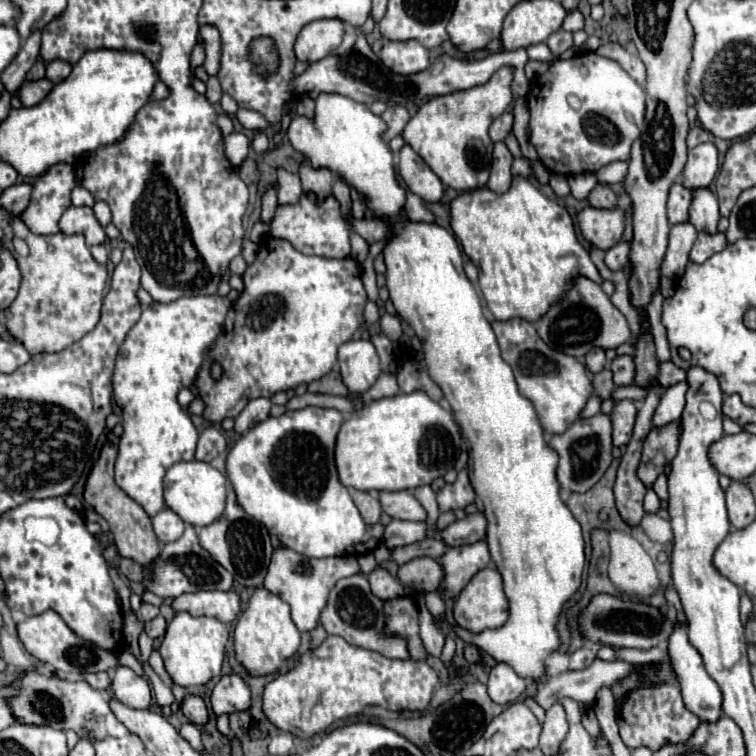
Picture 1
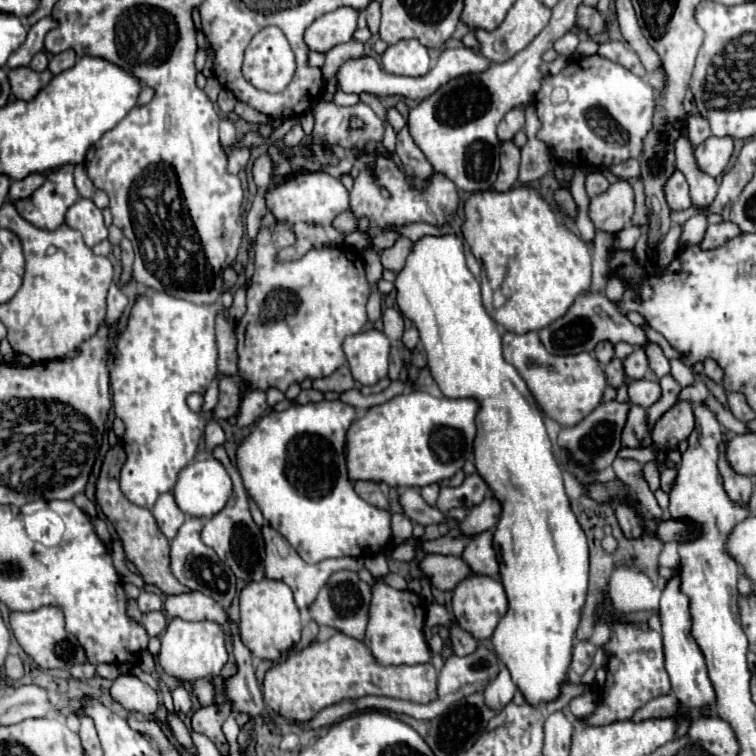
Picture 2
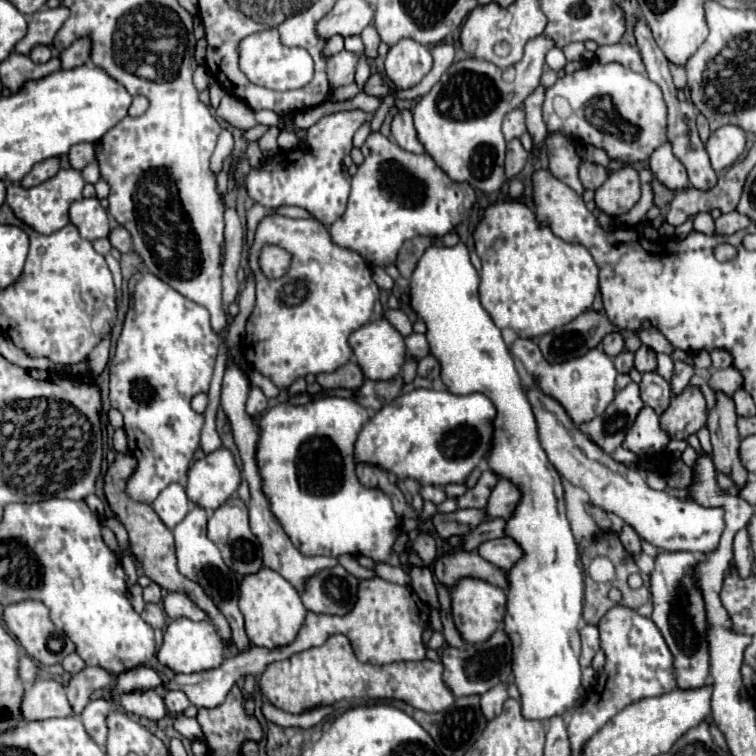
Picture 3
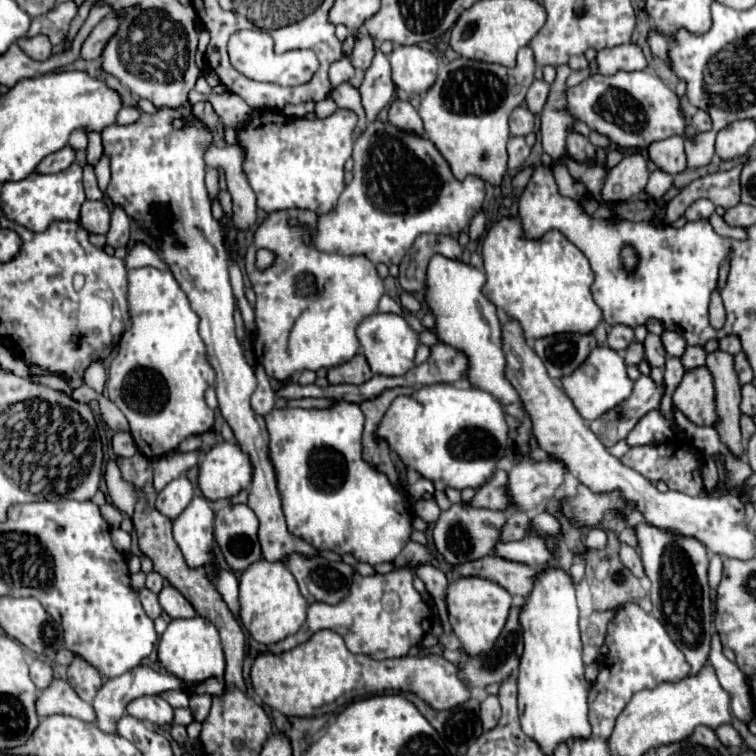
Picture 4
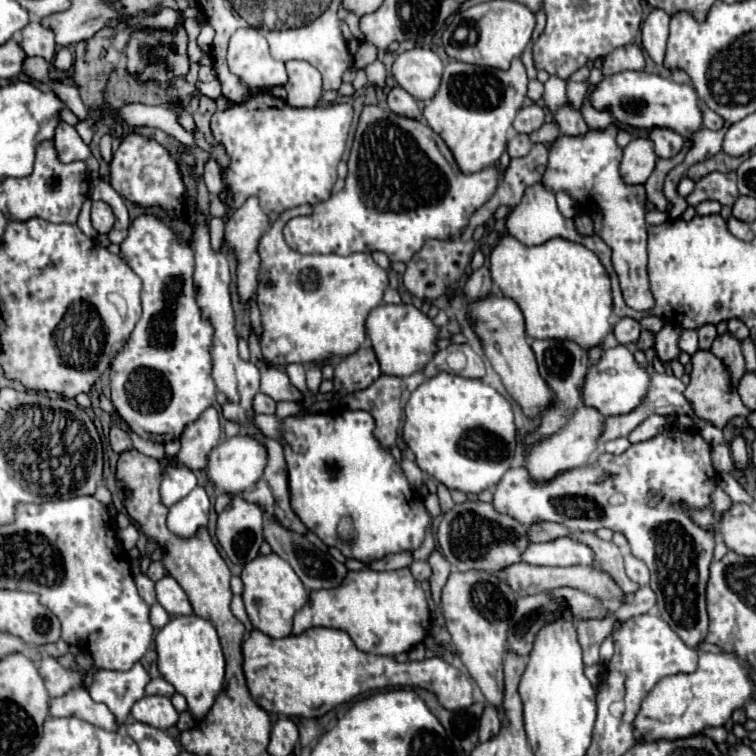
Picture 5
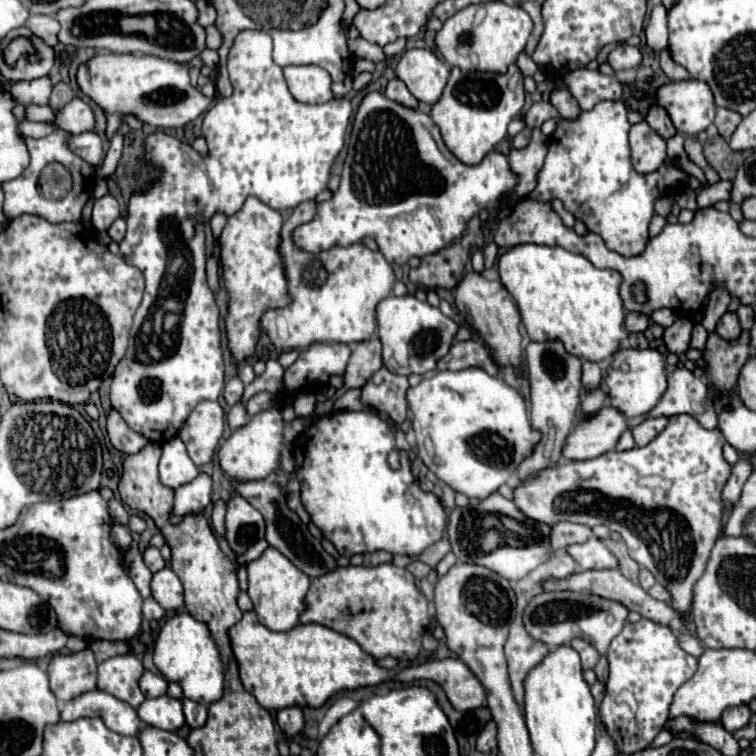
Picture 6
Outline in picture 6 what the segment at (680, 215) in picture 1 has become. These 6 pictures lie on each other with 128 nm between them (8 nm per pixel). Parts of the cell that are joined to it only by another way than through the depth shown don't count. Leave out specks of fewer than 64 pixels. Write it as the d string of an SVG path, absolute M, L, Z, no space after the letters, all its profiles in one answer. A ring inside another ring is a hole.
M652 104L652 106L648 108L646 120L648 120L648 124L650 124L660 136L664 136L664 138L670 138L670 136L676 132L674 124L670 122L668 112L664 112L664 108L660 108L658 104Z

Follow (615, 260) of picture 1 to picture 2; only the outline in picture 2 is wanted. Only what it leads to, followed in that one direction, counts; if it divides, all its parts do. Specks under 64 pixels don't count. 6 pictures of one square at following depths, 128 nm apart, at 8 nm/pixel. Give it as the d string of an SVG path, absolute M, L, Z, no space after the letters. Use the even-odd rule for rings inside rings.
M628 226L628 228L624 228L624 230L618 232L614 246L620 248L620 250L622 248L624 250L630 250L630 248L634 248L634 244L636 244L638 238L640 238L640 228L638 226Z

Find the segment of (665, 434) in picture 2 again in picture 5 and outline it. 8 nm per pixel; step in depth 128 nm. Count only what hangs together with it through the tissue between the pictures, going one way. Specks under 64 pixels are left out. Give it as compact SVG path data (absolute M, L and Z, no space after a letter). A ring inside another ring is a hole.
M698 350L692 356L692 372L690 372L690 384L686 388L686 398L694 404L696 416L712 422L718 428L724 428L734 416L748 416L750 410L742 404L728 368L724 368L724 362L716 358L710 350Z

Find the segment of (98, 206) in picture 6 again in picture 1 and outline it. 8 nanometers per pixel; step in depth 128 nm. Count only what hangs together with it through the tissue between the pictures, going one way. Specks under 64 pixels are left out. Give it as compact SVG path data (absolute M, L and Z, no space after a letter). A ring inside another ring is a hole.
M70 206L60 218L60 232L64 234L84 234L88 246L102 244L106 240L104 228L96 220L92 208L88 206Z

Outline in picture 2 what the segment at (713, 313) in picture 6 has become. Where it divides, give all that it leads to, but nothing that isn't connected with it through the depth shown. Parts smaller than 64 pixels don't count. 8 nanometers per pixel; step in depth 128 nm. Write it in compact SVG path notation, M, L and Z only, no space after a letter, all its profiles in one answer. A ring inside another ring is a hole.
M670 374L660 380L660 386L662 386L662 398L654 406L648 408L648 424L650 426L654 426L656 420L678 402L678 394L682 390L682 386Z

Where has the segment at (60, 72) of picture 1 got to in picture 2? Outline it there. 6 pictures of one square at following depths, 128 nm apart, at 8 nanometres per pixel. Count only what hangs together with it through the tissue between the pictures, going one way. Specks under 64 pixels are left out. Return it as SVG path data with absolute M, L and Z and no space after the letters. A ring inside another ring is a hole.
M64 50L64 52L56 54L56 56L52 56L48 68L50 68L52 74L60 74L62 70L72 68L74 62L76 62L76 52L72 52L72 50Z

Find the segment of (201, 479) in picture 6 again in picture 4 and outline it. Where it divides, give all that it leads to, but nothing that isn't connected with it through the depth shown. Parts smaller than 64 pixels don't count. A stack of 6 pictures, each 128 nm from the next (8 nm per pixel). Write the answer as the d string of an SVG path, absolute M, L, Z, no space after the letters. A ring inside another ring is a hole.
M194 496L184 512L172 522L174 540L178 542L190 568L198 568L210 562L210 542L214 538L212 522L214 512L204 496Z

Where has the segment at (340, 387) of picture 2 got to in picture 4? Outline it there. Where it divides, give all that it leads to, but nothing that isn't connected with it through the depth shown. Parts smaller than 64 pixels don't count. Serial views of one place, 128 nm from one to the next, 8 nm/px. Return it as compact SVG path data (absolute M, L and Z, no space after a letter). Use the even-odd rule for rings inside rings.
M356 354L350 362L334 366L328 370L330 384L364 384L374 374L366 362L364 354Z

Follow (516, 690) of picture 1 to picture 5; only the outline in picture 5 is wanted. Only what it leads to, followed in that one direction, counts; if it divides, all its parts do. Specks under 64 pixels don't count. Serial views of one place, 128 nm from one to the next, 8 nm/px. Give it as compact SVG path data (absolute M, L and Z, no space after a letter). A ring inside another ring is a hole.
M486 706L484 714L482 714L482 720L480 720L480 742L484 740L490 740L492 736L496 736L500 732L502 724L500 724L500 714L494 706Z

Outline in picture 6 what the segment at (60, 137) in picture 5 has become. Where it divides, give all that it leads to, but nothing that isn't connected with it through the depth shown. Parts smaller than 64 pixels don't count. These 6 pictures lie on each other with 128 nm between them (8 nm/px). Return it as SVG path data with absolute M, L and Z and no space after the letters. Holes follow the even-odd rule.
M28 104L28 106L26 106L26 116L28 116L28 120L34 120L34 122L48 122L48 124L54 124L54 112L50 110L50 106ZM84 132L84 134L72 136L70 138L70 148L92 166L98 166L104 158L102 138L96 132Z

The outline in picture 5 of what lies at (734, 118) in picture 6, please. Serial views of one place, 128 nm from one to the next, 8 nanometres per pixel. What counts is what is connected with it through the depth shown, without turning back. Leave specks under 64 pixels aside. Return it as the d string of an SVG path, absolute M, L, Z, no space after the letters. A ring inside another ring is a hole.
M702 106L702 112L704 112L704 128L708 128L708 130L720 130L720 128L724 128L724 118L722 116L718 116L716 112L712 112L708 106Z

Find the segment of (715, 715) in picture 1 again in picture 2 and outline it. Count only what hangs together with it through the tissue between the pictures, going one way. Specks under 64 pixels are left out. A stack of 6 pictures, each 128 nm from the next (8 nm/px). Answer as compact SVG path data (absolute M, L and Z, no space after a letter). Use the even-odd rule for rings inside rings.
M680 564L674 566L674 576L664 584L660 598L660 622L662 622L662 638L664 638L664 654L666 654L666 672L672 682L672 694L680 700L680 704L688 710L702 708L714 702L714 688L706 672L706 662L700 646L692 636L690 622L690 600L680 592Z

